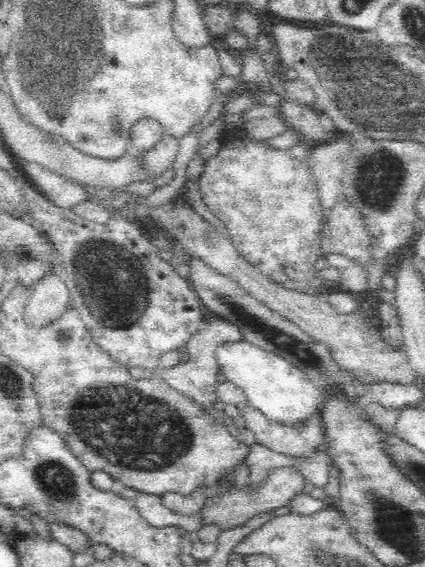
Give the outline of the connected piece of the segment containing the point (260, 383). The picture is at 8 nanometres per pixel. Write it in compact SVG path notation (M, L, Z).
M225 341L215 345L215 361L221 369L221 379L235 383L249 397L249 405L257 407L273 421L305 419L319 411L325 403L323 395L303 377L303 373L285 357L265 351L253 341Z

